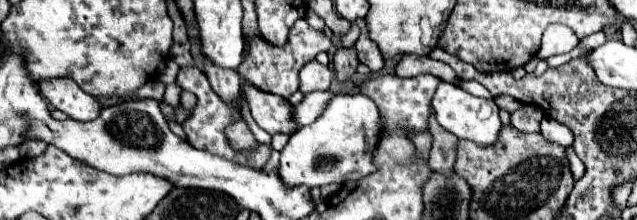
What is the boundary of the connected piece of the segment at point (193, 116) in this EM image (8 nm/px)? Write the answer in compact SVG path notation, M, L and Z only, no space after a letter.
M182 67L180 73L178 73L176 83L178 83L182 89L186 89L186 91L190 91L190 93L194 93L194 95L198 97L194 109L192 109L190 115L182 121L182 129L184 129L184 133L186 133L188 143L190 143L192 147L196 147L196 149L210 151L212 155L218 155L218 157L222 157L222 159L234 161L234 163L238 163L238 165L246 165L246 167L252 167L252 169L262 169L262 165L264 165L264 163L270 159L270 155L272 155L272 147L270 147L270 145L264 145L264 143L258 143L254 149L236 151L236 149L230 145L230 141L228 141L228 137L226 137L226 129L228 129L232 123L238 123L238 121L242 119L240 109L238 109L234 103L224 101L224 99L212 89L212 85L210 85L208 77L204 75L204 71L200 71L198 67Z

